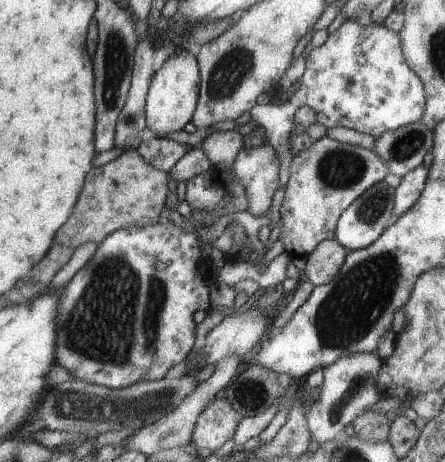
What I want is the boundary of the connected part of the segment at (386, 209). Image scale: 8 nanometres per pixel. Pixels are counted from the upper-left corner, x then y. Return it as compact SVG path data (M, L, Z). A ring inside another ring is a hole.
M378 181L362 193L341 215L334 233L335 239L350 250L355 251L369 247L395 221L395 188L386 181Z

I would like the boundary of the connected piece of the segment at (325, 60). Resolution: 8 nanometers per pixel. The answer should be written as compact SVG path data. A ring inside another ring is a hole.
M344 21L338 28L338 30L336 30L336 32L328 35L327 40L324 42L324 44L319 47L313 48L305 59L305 71L301 78L298 80L298 85L296 87L297 91L291 98L287 100L285 105L283 103L280 103L277 106L276 104L273 105L272 102L268 103L267 105L256 104L248 112L248 118L256 120L259 126L263 126L266 129L268 142L270 142L270 144L274 147L275 153L278 155L281 168L281 171L279 172L281 187L286 186L286 184L288 183L288 176L290 176L290 165L297 155L296 151L285 149L285 135L288 131L288 124L291 122L291 113L297 111L300 107L312 107L317 114L317 122L322 126L325 126L326 129L334 126L345 126L346 128L353 128L358 132L365 132L370 136L374 136L375 139L377 139L379 136L382 136L382 133L400 128L402 125L407 125L408 123L417 123L423 117L425 111L425 102L427 101L423 80L418 76L417 72L414 72L413 68L410 68L410 65L406 62L405 56L402 52L400 35L398 33L395 33L394 31L389 30L384 24L379 25L372 23L370 24L370 26L362 26L356 21Z

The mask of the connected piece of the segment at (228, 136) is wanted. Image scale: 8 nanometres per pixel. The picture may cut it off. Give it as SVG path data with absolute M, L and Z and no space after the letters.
M236 129L216 131L204 138L200 148L209 158L212 166L219 170L221 164L233 165L238 153L244 148L244 135Z

